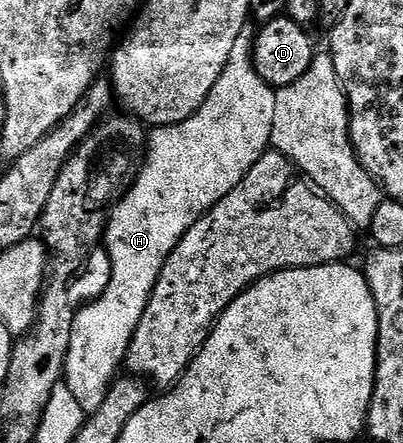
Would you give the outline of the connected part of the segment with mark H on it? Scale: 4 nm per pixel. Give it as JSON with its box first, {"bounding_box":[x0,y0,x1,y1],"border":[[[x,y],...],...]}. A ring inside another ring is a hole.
{"bounding_box":[62,35,276,415],"border":[[[248,35],[236,40],[222,75],[218,75],[218,83],[214,83],[206,103],[202,103],[202,107],[198,107],[190,119],[177,125],[161,125],[147,134],[144,164],[136,174],[136,182],[110,210],[106,245],[108,241],[108,261],[112,264],[112,274],[100,297],[82,306],[76,314],[71,314],[70,347],[64,360],[62,378],[71,394],[78,399],[82,411],[88,415],[102,407],[108,388],[117,380],[119,373],[116,372],[125,364],[134,331],[138,331],[138,323],[142,323],[142,315],[150,303],[162,267],[174,247],[178,247],[186,231],[190,231],[190,227],[194,227],[194,223],[198,223],[198,219],[207,215],[219,201],[226,199],[226,195],[230,195],[230,191],[234,191],[234,187],[246,179],[250,167],[254,167],[254,163],[269,152],[276,90],[265,83],[262,75],[258,75],[256,65],[252,62],[252,43],[253,38]]]}

